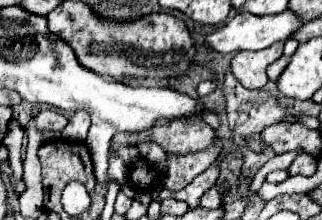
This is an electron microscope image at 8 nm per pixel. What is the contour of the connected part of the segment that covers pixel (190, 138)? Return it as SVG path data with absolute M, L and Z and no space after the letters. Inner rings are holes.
M185 119L185 121L171 121L171 123L159 123L151 131L141 133L117 133L113 137L115 143L121 145L137 145L139 141L155 141L165 151L173 153L191 153L191 151L203 151L213 143L215 129L209 127L201 119Z

